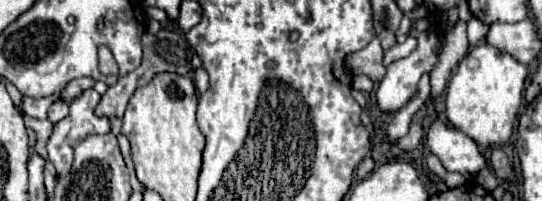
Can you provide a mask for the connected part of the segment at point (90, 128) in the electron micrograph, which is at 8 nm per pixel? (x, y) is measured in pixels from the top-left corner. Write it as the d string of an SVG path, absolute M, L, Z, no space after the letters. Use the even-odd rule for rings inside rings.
M93 88L85 90L71 102L71 114L55 124L53 134L47 142L47 154L49 162L57 170L57 178L69 174L73 164L73 150L85 136L111 132L109 118L95 114L95 106L99 100L101 96Z

